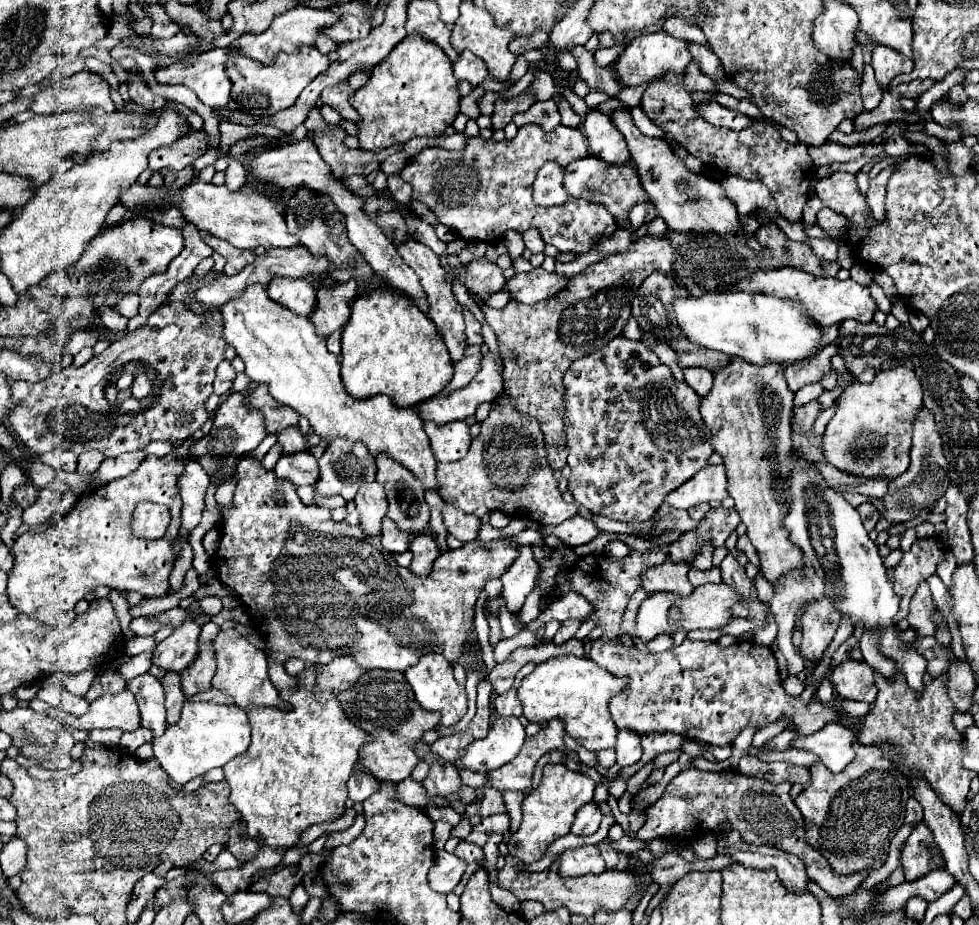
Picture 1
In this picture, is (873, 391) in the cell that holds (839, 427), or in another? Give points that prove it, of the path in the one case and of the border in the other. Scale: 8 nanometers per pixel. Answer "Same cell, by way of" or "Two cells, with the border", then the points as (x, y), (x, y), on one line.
Same cell, by way of (851, 412)

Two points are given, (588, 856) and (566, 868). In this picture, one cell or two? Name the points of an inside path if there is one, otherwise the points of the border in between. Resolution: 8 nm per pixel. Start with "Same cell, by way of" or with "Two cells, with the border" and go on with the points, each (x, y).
Same cell, by way of (580, 869)

